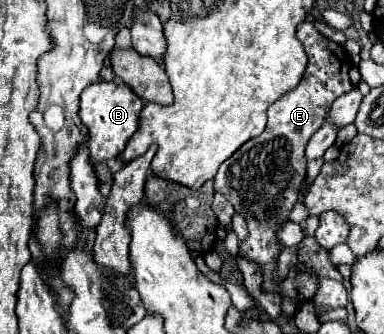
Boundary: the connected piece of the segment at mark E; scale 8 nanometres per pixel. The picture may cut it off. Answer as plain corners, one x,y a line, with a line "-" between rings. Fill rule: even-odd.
301,22
301,26
297,28
297,38
305,46
305,54
309,58
299,86
269,106
269,122
263,134
245,142
245,146
241,146
241,150
237,150
233,158
227,158
221,164
217,176
213,178
213,188
215,192
221,192
233,204
235,212
247,220
249,236
247,240
239,242
239,250
243,250
249,260
261,264
265,276
263,286
267,290
283,292
285,296
303,302
313,298
313,292
317,290
317,274
305,266
297,266
283,282
275,282
273,270
281,252
281,244
277,242
275,232
287,222
287,214
299,200
297,194
301,182
307,176
305,144
321,128
333,100
349,92
353,84
349,84
351,58
349,54
345,54
343,46
323,38
311,22

